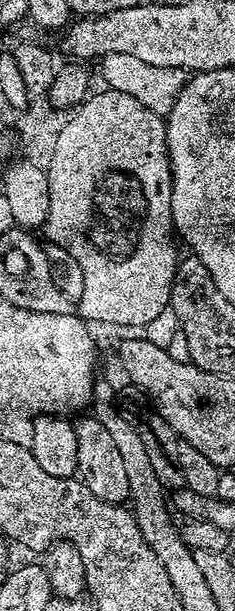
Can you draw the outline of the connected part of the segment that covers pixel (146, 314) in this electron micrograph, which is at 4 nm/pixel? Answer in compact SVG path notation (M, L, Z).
M100 89L100 94L92 93L84 97L78 106L70 111L71 119L59 130L55 143L51 146L51 159L45 165L47 175L47 220L45 231L75 261L79 269L79 278L83 287L79 290L79 307L77 313L88 323L104 322L107 326L139 326L146 327L160 312L168 309L171 301L171 285L175 274L175 242L171 225L171 166L165 153L166 127L162 117L159 118L148 104L133 100L133 96L125 96L125 92Z

